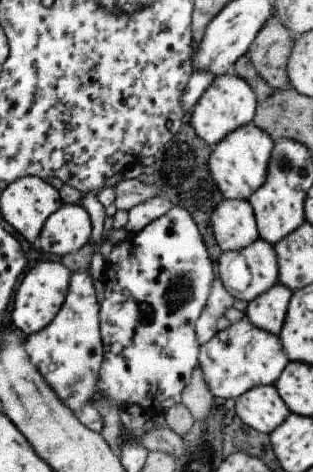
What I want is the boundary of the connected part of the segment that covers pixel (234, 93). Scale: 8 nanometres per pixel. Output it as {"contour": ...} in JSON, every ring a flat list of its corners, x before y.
{"contour":[[235,74,214,77,191,108,188,122,195,135,210,147,223,139,228,133,245,124,251,124,256,106,254,91]]}

